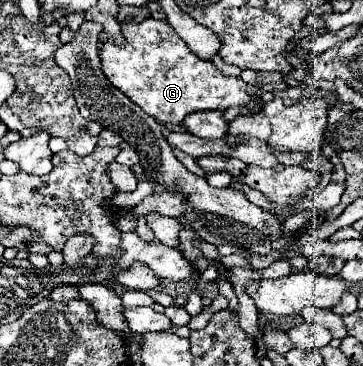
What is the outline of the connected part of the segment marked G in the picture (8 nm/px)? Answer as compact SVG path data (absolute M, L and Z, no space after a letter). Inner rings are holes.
M145 18L141 22L125 20L121 24L123 44L115 44L113 40L107 40L101 48L101 70L107 76L107 80L119 88L125 96L129 96L137 106L141 106L149 116L153 116L157 122L165 124L181 124L183 118L191 112L199 110L227 110L231 106L247 106L253 98L253 94L259 92L259 84L247 84L239 76L225 76L221 74L213 62L197 58L189 46L177 36L177 32L171 28L169 22Z

